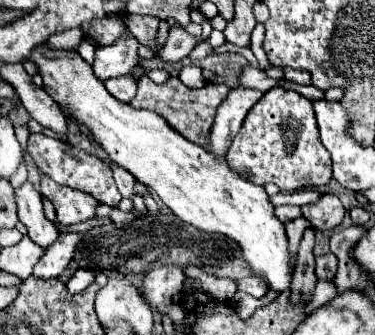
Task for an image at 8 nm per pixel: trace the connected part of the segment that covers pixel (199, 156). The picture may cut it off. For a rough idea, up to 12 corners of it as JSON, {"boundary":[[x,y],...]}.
{"boundary":[[77,51],[27,61],[111,161],[181,221],[289,289],[263,187],[161,115],[119,103]]}

